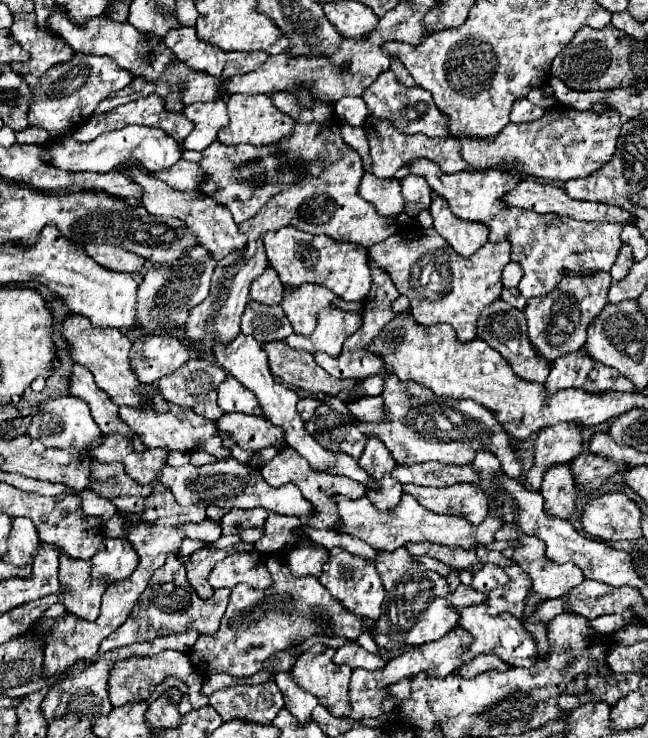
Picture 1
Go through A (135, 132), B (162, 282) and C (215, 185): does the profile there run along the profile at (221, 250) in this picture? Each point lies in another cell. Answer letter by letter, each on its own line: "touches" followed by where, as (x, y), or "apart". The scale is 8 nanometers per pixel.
A: touches (142, 167)
B: touches (208, 252)
C: touches (223, 205)

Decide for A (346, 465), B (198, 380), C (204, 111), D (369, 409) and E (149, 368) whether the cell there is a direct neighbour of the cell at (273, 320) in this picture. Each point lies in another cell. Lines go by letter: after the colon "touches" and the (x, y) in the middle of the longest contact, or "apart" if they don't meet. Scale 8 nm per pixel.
A: touches (253, 337)
B: apart
C: apart
D: apart
E: apart

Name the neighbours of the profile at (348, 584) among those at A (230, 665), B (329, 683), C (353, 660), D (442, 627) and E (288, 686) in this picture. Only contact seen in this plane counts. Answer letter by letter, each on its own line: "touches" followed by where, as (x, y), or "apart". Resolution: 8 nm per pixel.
A: touches (337, 599)
B: apart
C: apart
D: touches (383, 589)
E: apart

